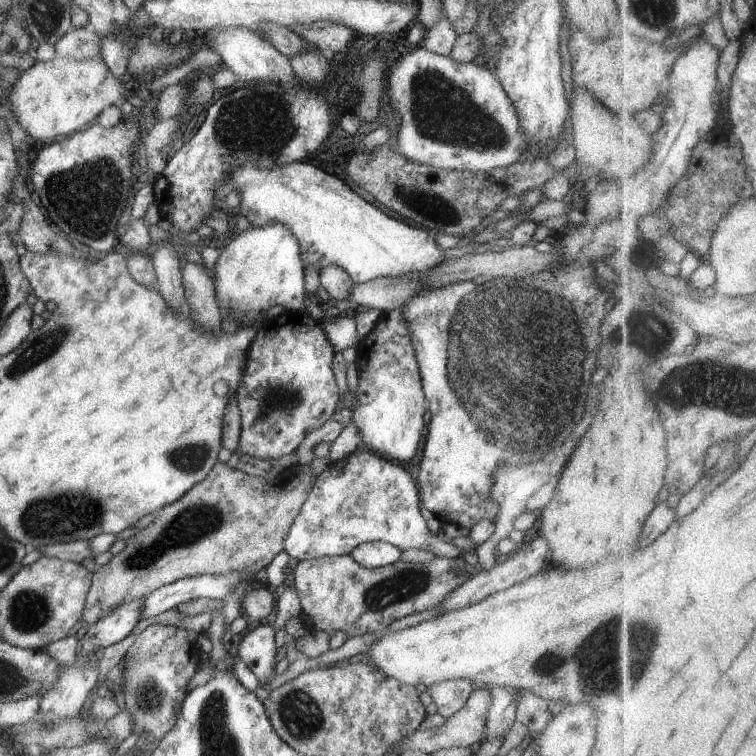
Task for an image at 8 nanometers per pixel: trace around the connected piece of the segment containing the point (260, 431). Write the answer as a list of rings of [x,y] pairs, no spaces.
[[[285,311],[263,323],[247,352],[242,382],[236,392],[241,414],[240,446],[232,454],[244,454],[256,460],[278,460],[294,453],[308,432],[318,430],[332,419],[340,402],[340,390],[332,369],[335,353],[320,321],[312,319],[307,312]]]

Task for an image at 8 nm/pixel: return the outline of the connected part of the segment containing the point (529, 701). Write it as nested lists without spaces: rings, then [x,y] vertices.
[[[516,689],[516,692],[518,692],[516,702],[518,722],[528,728],[530,735],[540,734],[553,718],[548,711],[547,701],[528,690]]]

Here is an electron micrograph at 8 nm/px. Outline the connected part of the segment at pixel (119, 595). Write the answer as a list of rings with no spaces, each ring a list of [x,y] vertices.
[[[216,462],[204,480],[200,480],[198,484],[193,485],[192,488],[188,489],[188,492],[184,493],[184,496],[181,496],[172,504],[163,506],[156,512],[156,519],[153,522],[151,522],[146,528],[140,529],[140,532],[138,532],[136,536],[132,536],[129,541],[126,541],[124,550],[119,554],[116,554],[107,564],[99,566],[93,574],[92,586],[86,596],[84,612],[82,612],[82,618],[80,618],[82,628],[87,628],[87,630],[92,628],[93,624],[102,620],[104,616],[112,614],[112,612],[114,612],[114,610],[116,610],[116,608],[121,604],[132,602],[132,600],[136,600],[136,598],[143,599],[147,594],[154,592],[154,589],[176,582],[178,579],[197,577],[200,575],[221,575],[228,574],[229,572],[252,572],[252,574],[256,574],[262,570],[262,568],[267,568],[273,558],[284,550],[284,539],[288,532],[290,532],[290,527],[295,521],[295,518],[300,514],[302,504],[304,504],[304,501],[308,496],[308,492],[310,492],[310,488],[313,486],[312,480],[315,480],[314,476],[316,476],[316,474],[312,472],[310,465],[298,466],[298,474],[296,474],[296,476],[294,476],[294,474],[290,476],[290,474],[286,472],[286,478],[282,478],[282,482],[280,480],[267,481],[265,478],[246,474],[246,472],[242,472],[242,470],[234,470],[234,468],[230,468],[230,466],[228,466],[228,462]]]

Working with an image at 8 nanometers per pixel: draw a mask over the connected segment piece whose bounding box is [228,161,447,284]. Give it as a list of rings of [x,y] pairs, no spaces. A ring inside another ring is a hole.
[[[298,161],[262,168],[246,162],[228,174],[231,189],[240,194],[238,214],[247,218],[252,228],[262,228],[272,222],[284,224],[298,240],[302,250],[304,270],[314,265],[319,272],[326,266],[340,266],[354,284],[364,284],[377,278],[400,278],[408,274],[426,274],[446,260],[445,250],[435,244],[435,233],[414,224],[392,220],[376,206],[368,204],[335,175],[326,173],[312,161]]]

